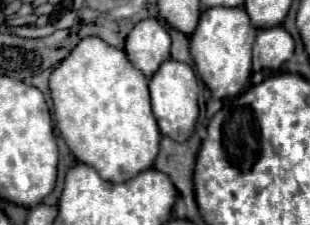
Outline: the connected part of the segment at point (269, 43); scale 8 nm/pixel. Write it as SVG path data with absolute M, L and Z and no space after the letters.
M283 27L261 29L253 46L252 70L278 71L285 61L293 57L293 37Z

